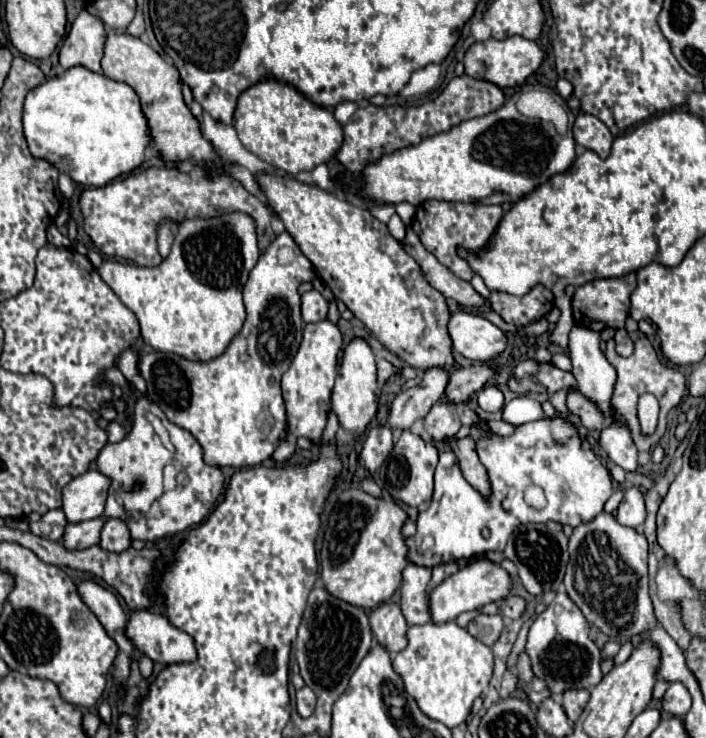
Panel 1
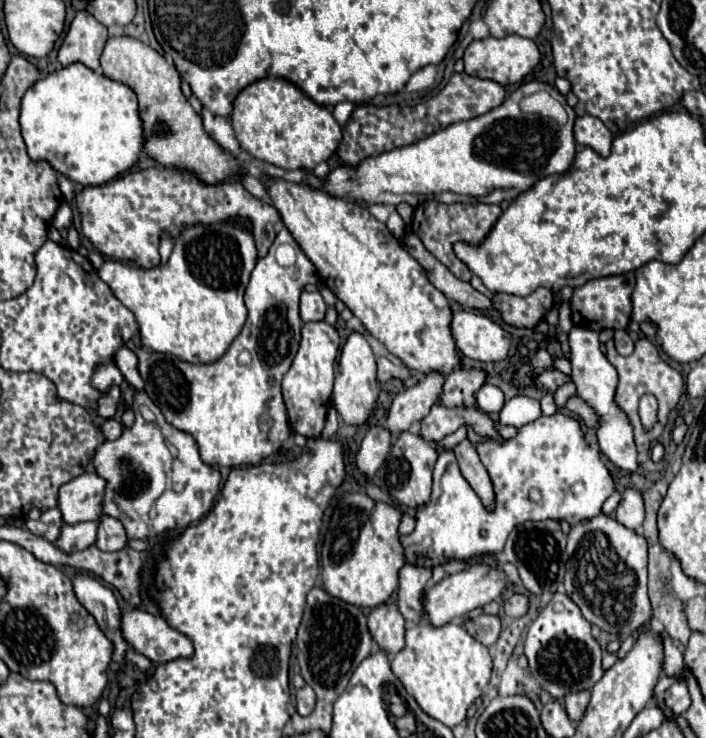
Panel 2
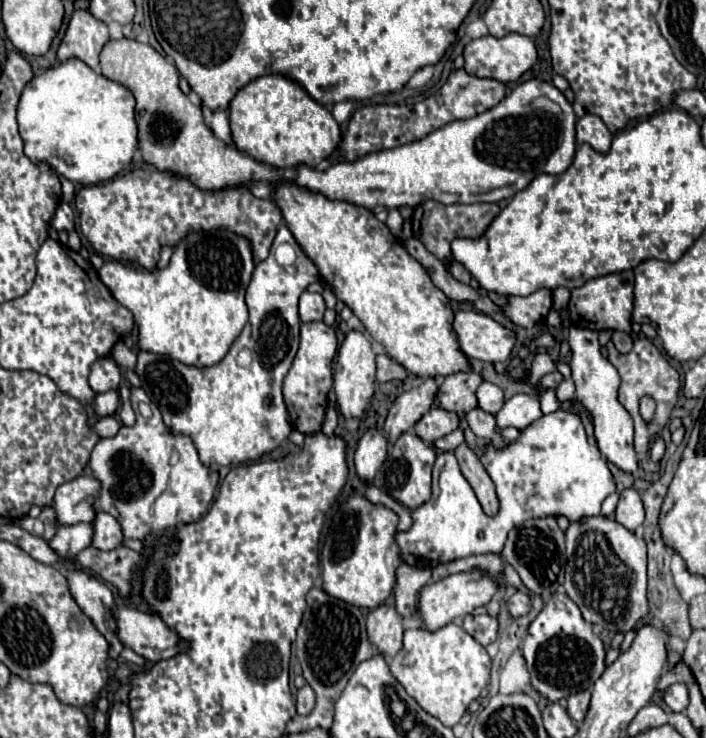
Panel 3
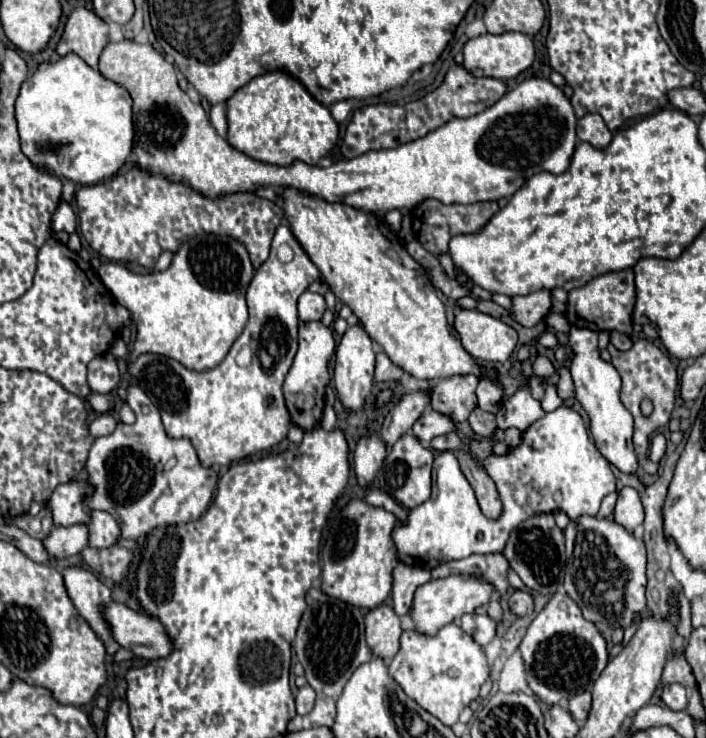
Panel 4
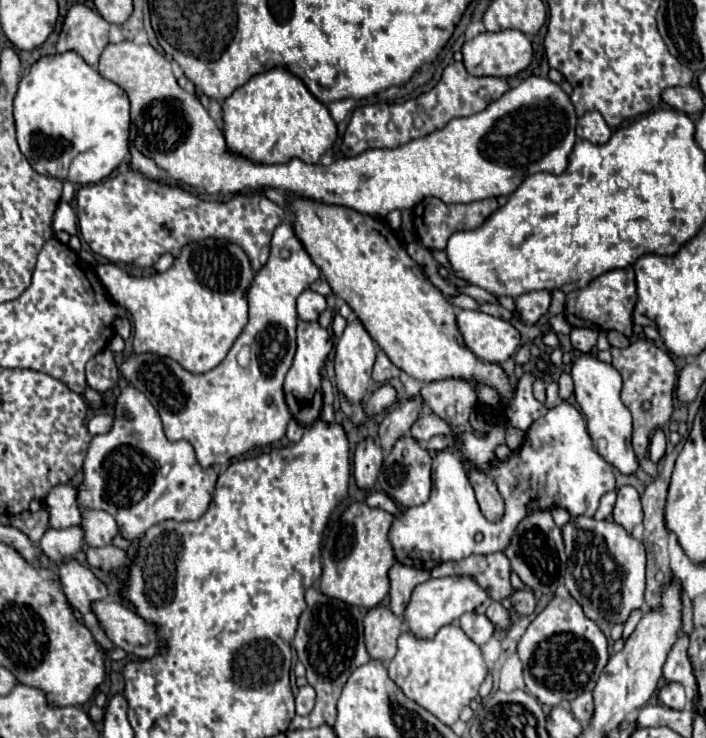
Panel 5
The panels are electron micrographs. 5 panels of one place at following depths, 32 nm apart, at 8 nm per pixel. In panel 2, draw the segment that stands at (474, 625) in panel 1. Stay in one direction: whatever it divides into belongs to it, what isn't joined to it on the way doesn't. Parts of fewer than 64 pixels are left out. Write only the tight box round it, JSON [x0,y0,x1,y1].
[466,614,502,646]

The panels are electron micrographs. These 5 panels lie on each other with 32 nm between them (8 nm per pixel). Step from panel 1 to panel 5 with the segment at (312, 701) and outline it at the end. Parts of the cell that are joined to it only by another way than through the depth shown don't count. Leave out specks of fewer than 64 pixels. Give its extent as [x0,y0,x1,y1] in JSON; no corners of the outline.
[296,684,316,716]

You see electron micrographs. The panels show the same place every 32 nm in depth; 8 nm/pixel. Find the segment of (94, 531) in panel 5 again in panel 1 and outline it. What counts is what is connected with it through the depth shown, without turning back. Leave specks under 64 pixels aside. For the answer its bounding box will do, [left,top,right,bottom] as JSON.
[100,518,132,552]

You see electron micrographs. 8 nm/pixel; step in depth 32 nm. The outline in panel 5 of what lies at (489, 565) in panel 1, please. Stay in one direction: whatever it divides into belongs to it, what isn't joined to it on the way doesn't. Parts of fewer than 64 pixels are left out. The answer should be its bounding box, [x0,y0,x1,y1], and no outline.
[404,576,488,638]

